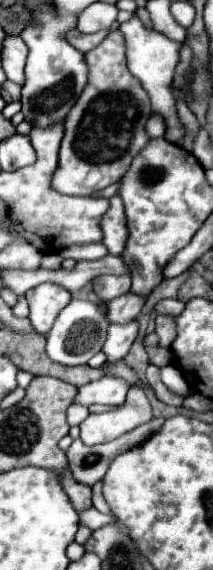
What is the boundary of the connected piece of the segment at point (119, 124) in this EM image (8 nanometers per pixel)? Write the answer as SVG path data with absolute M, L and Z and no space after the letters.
M114 30L98 48L86 54L86 62L90 68L90 82L64 122L66 134L60 146L60 164L52 178L52 186L68 196L90 196L92 192L118 182L128 172L132 160L150 142L150 136L146 134L146 120L152 116L150 98L140 80L134 78L126 66L126 44L120 30Z

